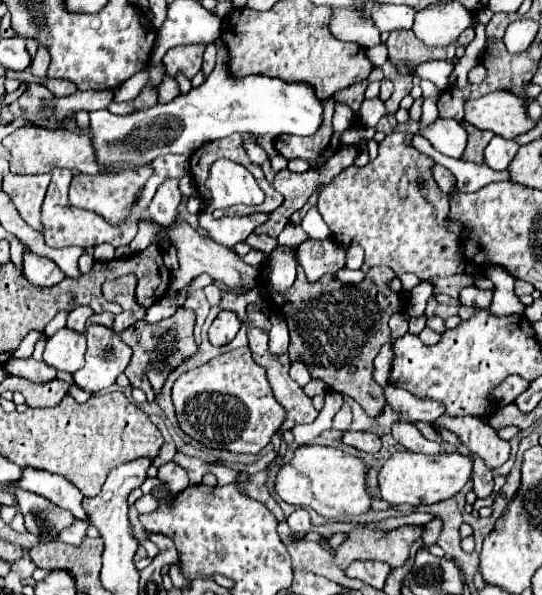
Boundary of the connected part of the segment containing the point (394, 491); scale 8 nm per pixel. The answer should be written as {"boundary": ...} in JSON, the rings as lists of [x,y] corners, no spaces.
{"boundary":[[[403,450],[393,454],[379,472],[381,498],[391,502],[393,506],[399,504],[419,506],[441,502],[455,496],[471,480],[471,470],[473,470],[471,456],[463,456],[459,452],[441,452],[435,456],[427,456]]]}

